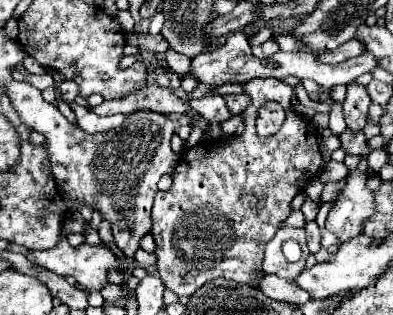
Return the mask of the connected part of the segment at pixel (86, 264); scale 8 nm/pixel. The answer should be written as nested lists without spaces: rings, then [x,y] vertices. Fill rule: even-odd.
[[[67,239],[59,241],[57,247],[47,249],[47,251],[29,251],[27,259],[33,265],[43,267],[47,271],[53,271],[57,275],[63,275],[63,277],[71,275],[71,277],[75,277],[79,287],[85,289],[85,291],[99,291],[99,289],[103,289],[107,285],[107,271],[109,271],[109,267],[121,267],[121,261],[113,253],[113,249],[105,247],[103,243],[99,247],[93,247],[93,245],[87,245],[87,243],[83,243],[79,247],[71,247],[67,243]]]

